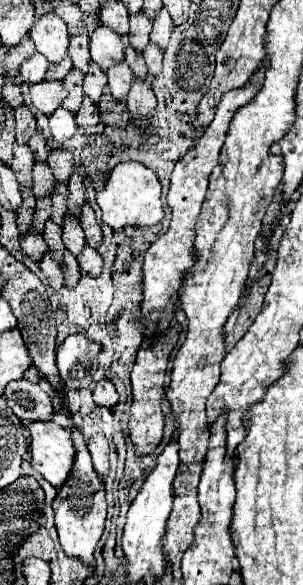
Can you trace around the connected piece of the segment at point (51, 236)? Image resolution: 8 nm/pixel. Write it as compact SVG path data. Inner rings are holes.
M48 221L46 227L44 227L44 241L48 245L48 251L50 255L54 257L54 261L58 265L62 265L62 259L64 259L64 243L62 243L62 227L56 225L54 221Z

